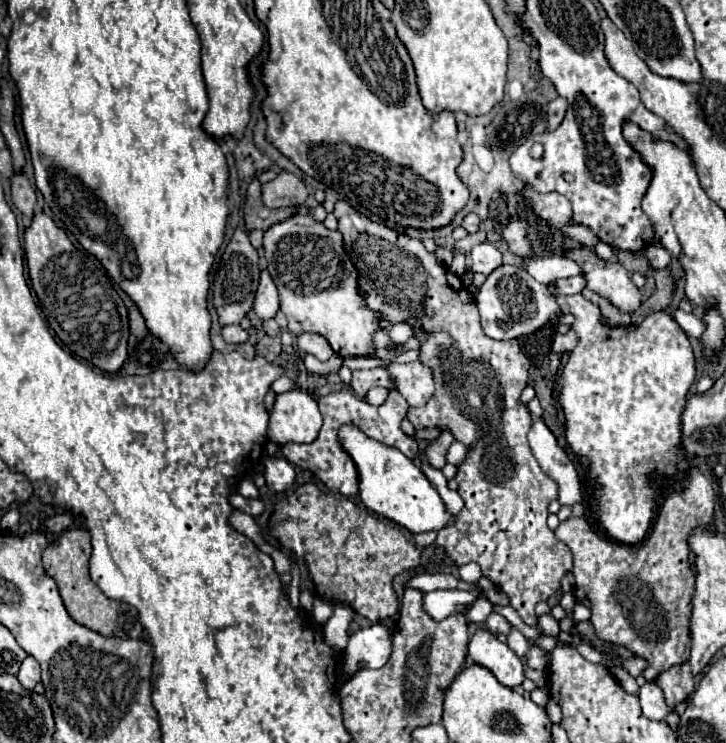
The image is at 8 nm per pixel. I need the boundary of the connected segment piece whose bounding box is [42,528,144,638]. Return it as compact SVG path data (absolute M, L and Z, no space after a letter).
M70 528L62 536L58 536L44 552L42 562L46 572L56 580L60 588L60 596L64 600L64 606L68 614L82 626L100 632L102 636L114 636L114 638L140 638L144 628L138 620L138 610L126 602L110 600L102 594L102 590L92 582L88 572L88 562L92 554L92 542L88 530Z

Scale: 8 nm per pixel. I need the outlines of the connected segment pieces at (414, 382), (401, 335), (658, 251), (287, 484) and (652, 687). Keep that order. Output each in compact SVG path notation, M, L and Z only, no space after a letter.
M420 362L390 364L388 372L392 374L398 392L408 400L410 406L424 406L434 392L432 374Z
M396 324L396 326L388 328L388 334L390 334L390 340L392 340L392 344L388 346L388 350L390 350L390 352L394 352L394 348L396 348L398 344L406 342L408 338L412 338L414 328L412 328L412 326L408 326L408 324Z
M654 245L646 248L644 258L648 260L652 270L665 269L671 262L670 252L663 247Z
M264 456L264 476L266 484L274 492L284 492L295 485L296 473L294 466L286 458Z
M646 682L640 688L638 698L640 698L640 706L642 706L642 712L644 712L646 718L650 718L650 720L666 720L670 708L666 706L664 694L656 686L656 682Z

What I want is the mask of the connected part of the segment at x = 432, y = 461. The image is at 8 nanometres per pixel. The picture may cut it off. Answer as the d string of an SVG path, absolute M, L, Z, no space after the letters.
M448 432L440 434L434 442L430 442L430 444L424 448L422 454L424 454L426 462L428 462L430 466L442 470L444 464L446 464L446 460L444 460L444 452L448 450L448 444L452 444L452 442L454 442L454 438L452 438Z

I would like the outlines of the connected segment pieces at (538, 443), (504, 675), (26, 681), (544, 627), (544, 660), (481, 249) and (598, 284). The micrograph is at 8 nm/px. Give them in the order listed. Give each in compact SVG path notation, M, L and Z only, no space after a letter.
M534 420L530 432L528 432L530 448L542 466L542 470L552 476L552 480L560 486L560 498L558 502L562 506L574 506L582 498L582 486L576 474L574 464L566 456L566 452L558 446L554 434L548 430L544 420Z
M478 630L472 636L468 644L468 658L478 666L488 668L496 680L508 688L524 682L522 660L488 630Z
M26 656L26 660L22 662L20 672L18 672L18 680L28 690L32 690L40 682L40 664L36 664L36 660L32 656Z
M552 614L540 616L540 618L538 618L538 628L540 628L546 636L558 636L558 632L560 632L558 620L556 620Z
M530 642L530 648L526 652L526 664L534 670L546 670L550 664L550 654L540 646L536 646L534 642Z
M490 242L474 246L470 260L472 260L472 272L480 272L484 276L492 274L496 268L500 268L504 264L502 254Z
M580 246L566 249L563 255L574 260L574 262L580 266L590 290L594 290L596 294L608 298L608 300L610 300L616 308L620 308L622 312L634 312L634 310L640 306L640 290L632 284L626 268L624 268L620 262L602 262L592 250Z

